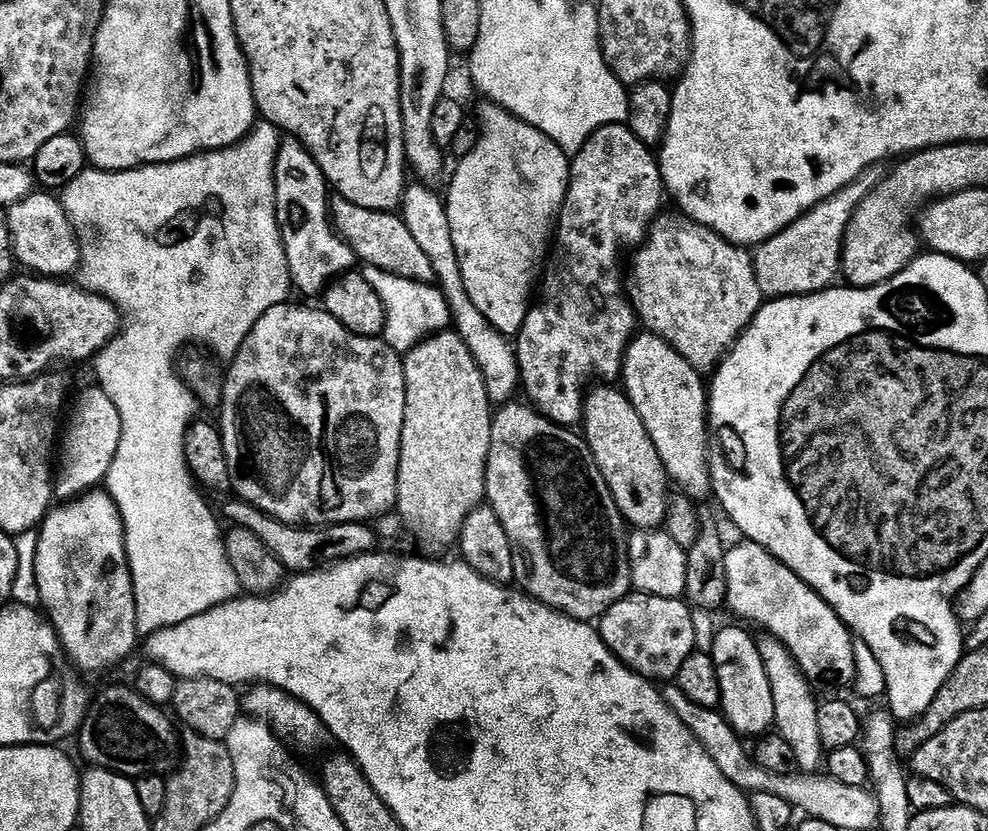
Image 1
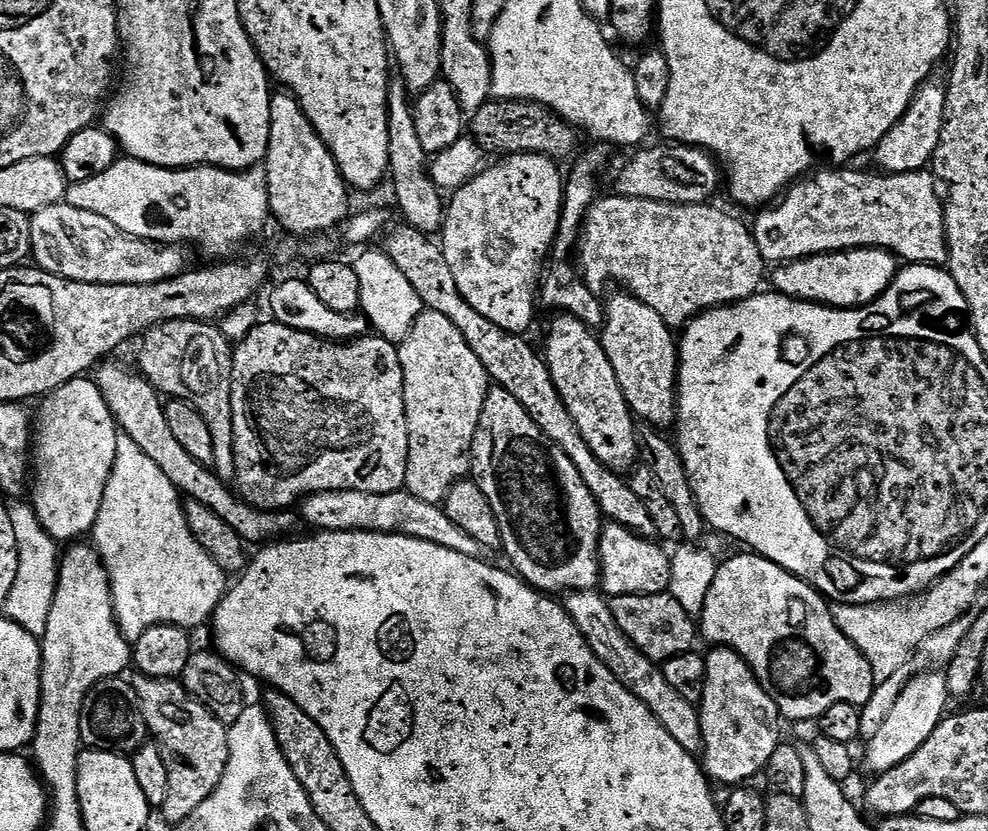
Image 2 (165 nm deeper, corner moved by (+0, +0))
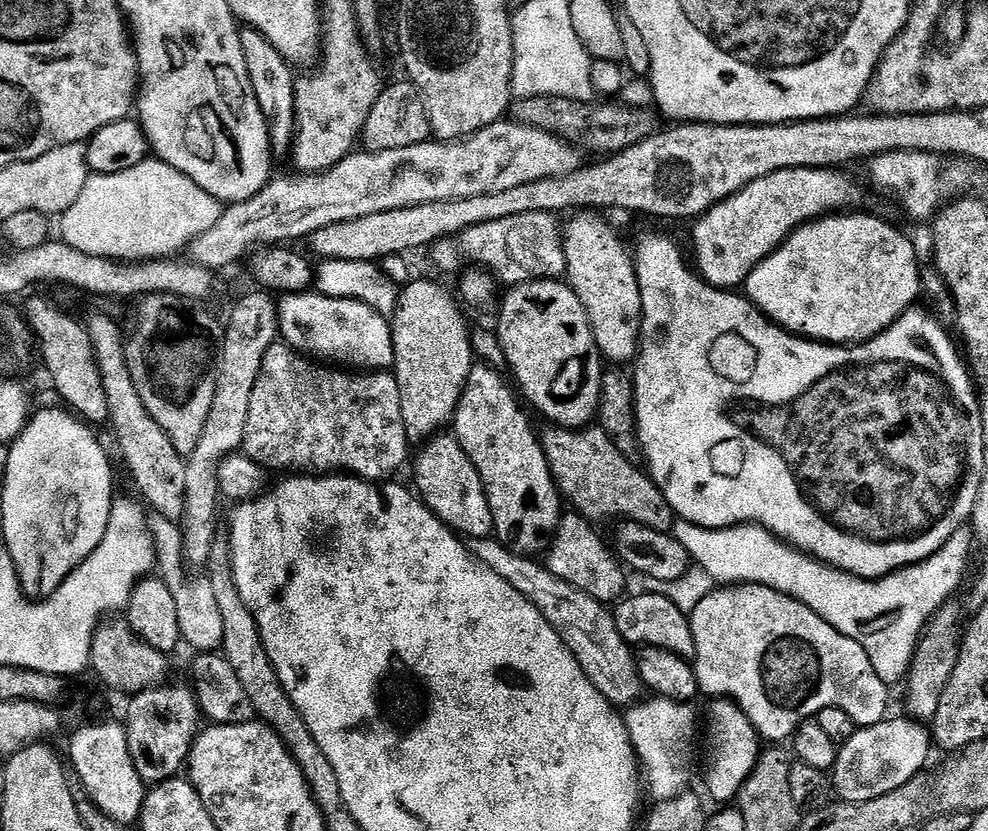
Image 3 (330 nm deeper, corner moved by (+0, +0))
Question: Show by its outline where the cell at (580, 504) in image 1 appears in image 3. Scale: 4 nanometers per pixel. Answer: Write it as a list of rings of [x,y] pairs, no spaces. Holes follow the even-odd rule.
[[[473,363],[456,407],[454,435],[482,478],[500,543],[521,554],[540,554],[560,527],[562,497],[540,445],[540,436],[532,433],[532,424],[520,409],[521,401],[513,385],[500,375],[490,364]]]

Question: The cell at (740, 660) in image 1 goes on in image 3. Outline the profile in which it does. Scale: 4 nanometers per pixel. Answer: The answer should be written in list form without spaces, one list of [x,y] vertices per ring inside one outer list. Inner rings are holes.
[[[715,699],[708,710],[708,742],[706,744],[706,788],[717,804],[731,803],[753,772],[762,751],[762,742],[756,728],[735,701]]]

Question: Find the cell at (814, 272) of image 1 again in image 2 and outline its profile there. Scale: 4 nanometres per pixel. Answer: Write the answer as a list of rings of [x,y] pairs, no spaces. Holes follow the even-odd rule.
[[[929,79],[921,84],[916,97],[906,110],[906,114],[876,144],[874,157],[881,173],[906,174],[907,172],[925,171],[932,163],[934,150],[938,150],[938,138],[942,138],[944,125],[944,89],[945,85]]]

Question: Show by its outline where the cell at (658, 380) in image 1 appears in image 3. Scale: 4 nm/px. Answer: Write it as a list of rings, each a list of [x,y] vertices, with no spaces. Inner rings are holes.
[[[580,210],[562,228],[566,254],[567,283],[578,294],[592,323],[592,333],[601,357],[609,365],[626,366],[636,356],[636,347],[642,341],[642,294],[636,277],[637,267],[630,248],[603,220],[596,210]]]

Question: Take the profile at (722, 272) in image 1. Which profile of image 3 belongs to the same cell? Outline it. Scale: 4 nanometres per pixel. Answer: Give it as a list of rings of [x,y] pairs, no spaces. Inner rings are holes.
[[[535,212],[534,214],[514,214],[514,218],[498,218],[498,222],[482,222],[482,226],[467,228],[455,239],[439,240],[430,249],[432,260],[444,272],[461,271],[460,256],[469,260],[469,265],[479,266],[496,277],[501,285],[525,284],[531,280],[560,280],[567,273],[566,254],[562,224],[553,213]]]

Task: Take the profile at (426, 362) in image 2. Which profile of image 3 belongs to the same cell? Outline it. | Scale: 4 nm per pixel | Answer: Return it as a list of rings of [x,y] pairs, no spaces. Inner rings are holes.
[[[413,279],[399,289],[396,309],[390,318],[395,358],[394,375],[402,398],[402,419],[406,434],[412,442],[423,442],[447,429],[444,428],[447,424],[449,427],[453,423],[456,407],[466,386],[466,378],[470,378],[474,363],[472,332],[464,317],[465,309],[458,303],[457,297],[453,296],[432,280]]]

